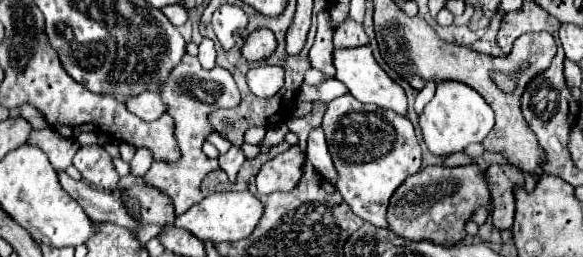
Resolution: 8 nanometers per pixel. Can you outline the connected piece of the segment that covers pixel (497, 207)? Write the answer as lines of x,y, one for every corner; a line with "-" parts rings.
490,165
484,173
488,179
488,191
492,197
492,223
496,229
510,229
514,219
512,185
524,183
520,169
512,165

